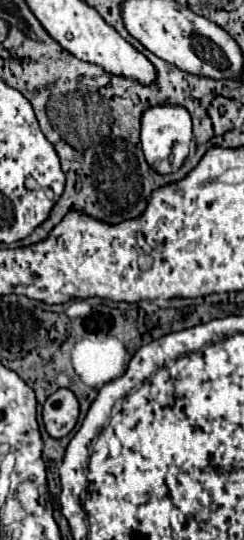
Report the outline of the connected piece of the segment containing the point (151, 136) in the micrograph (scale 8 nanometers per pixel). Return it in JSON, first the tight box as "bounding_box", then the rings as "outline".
{"bounding_box":[142,107,192,175],"outline":[[[150,107],[150,111],[142,115],[142,149],[148,165],[156,173],[166,175],[178,171],[190,153],[190,141],[192,121],[184,107]]]}

